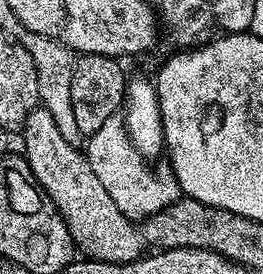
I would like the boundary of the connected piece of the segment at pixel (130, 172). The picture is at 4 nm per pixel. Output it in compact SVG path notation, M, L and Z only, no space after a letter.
M113 115L110 119L106 119L101 129L94 136L87 138L86 151L96 153L96 157L88 161L98 161L104 179L102 183L106 183L106 195L114 199L118 211L122 211L127 217L133 219L149 217L151 213L162 211L177 200L178 186L175 180L167 176L159 177L144 166L147 165L145 158L141 157L140 152L132 146L123 116Z

